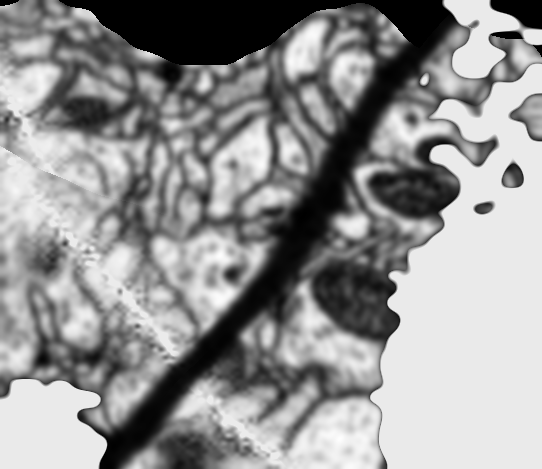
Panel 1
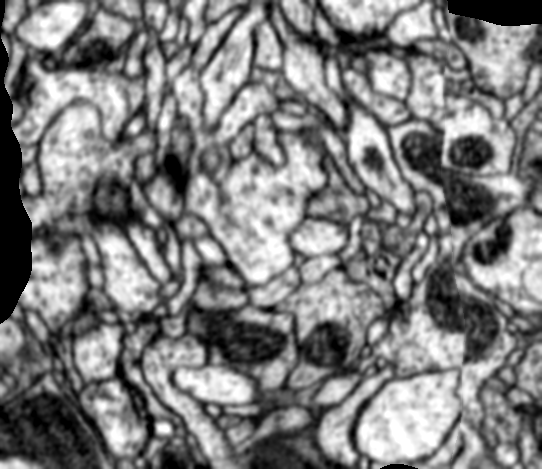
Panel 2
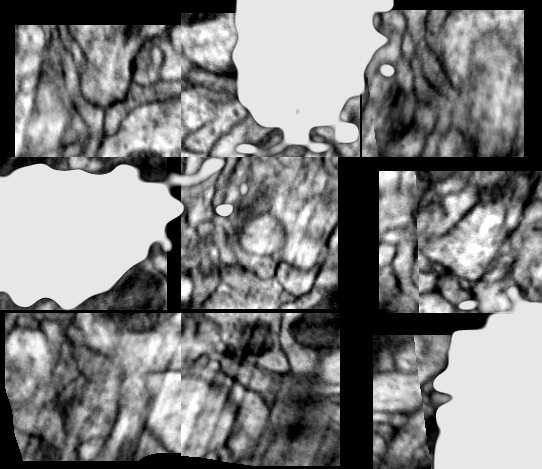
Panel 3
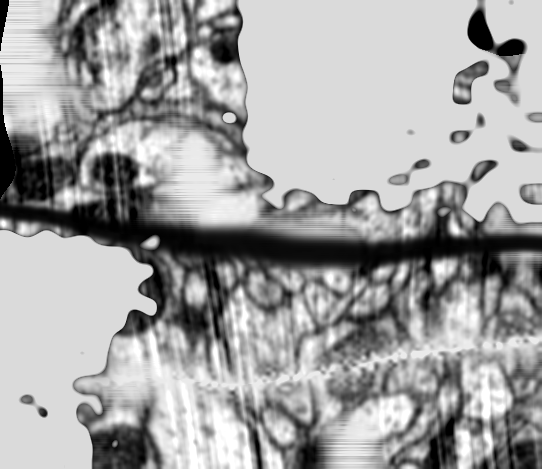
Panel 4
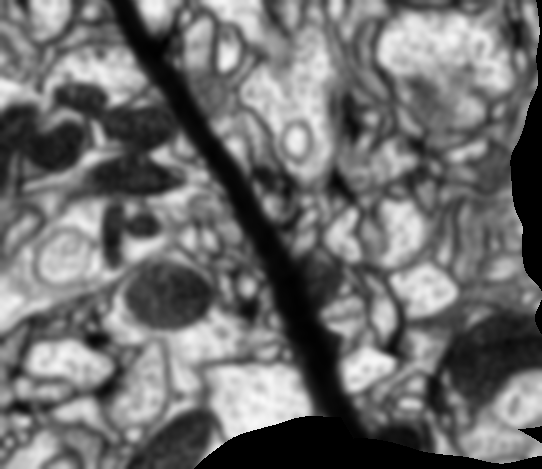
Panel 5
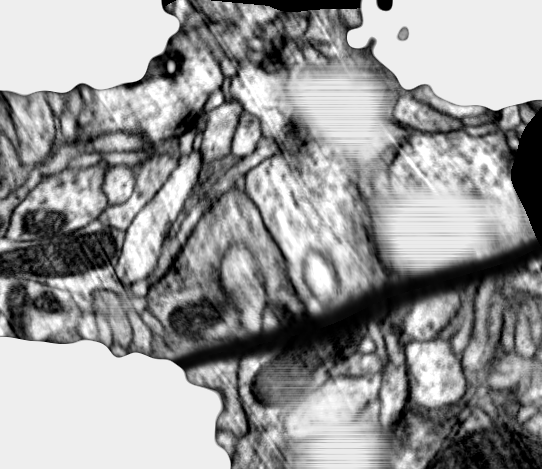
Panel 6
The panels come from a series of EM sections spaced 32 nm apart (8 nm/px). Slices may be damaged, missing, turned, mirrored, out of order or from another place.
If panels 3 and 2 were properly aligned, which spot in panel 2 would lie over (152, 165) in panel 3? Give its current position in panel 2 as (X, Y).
(435, 146)

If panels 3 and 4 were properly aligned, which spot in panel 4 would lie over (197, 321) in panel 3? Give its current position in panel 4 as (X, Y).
(210, 335)

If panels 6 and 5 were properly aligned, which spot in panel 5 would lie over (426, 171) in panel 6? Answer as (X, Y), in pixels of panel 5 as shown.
(416, 47)

